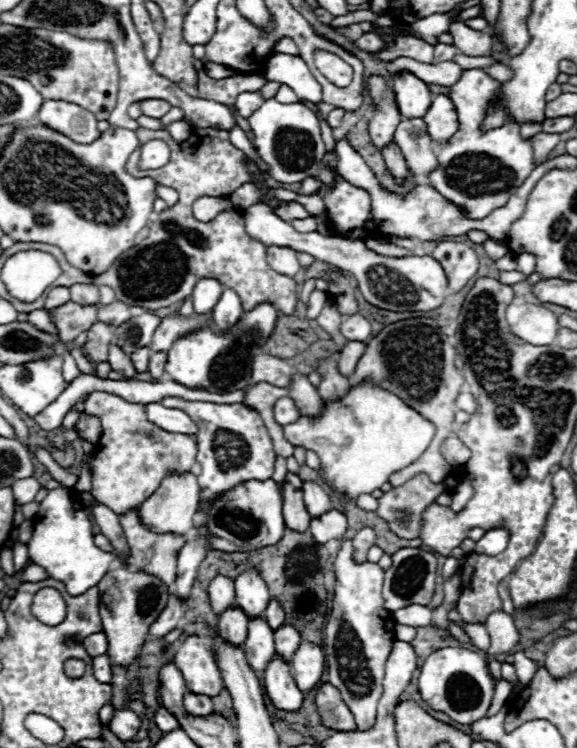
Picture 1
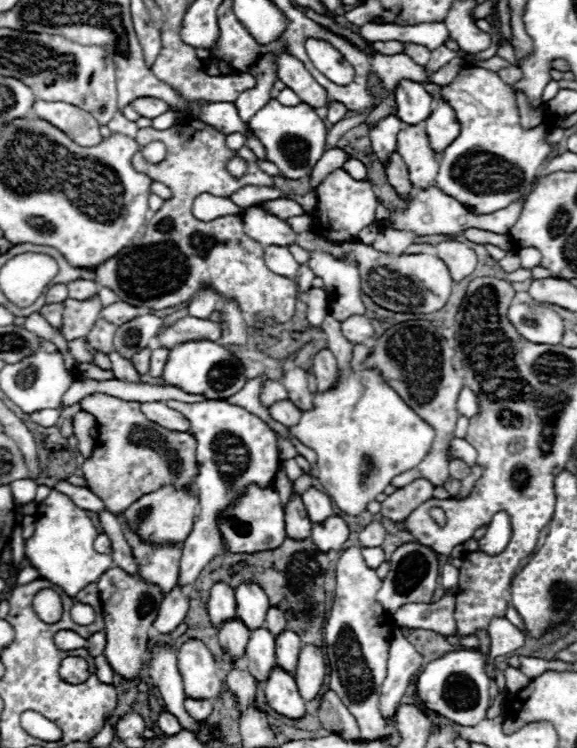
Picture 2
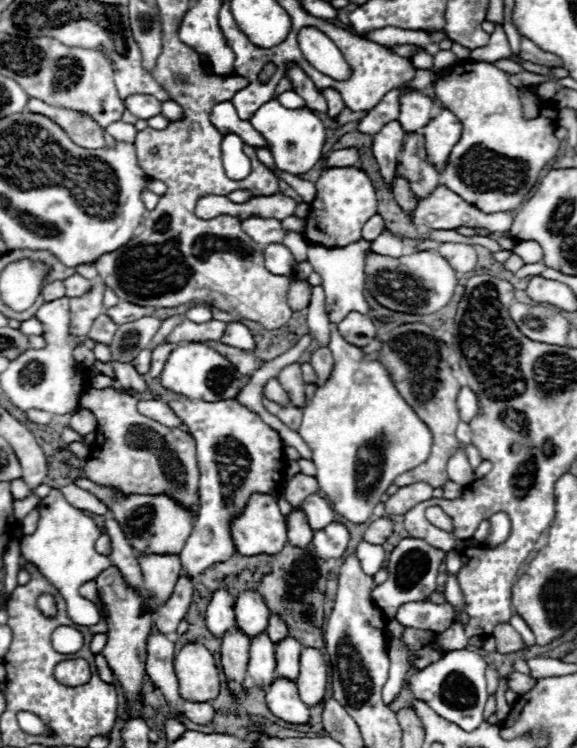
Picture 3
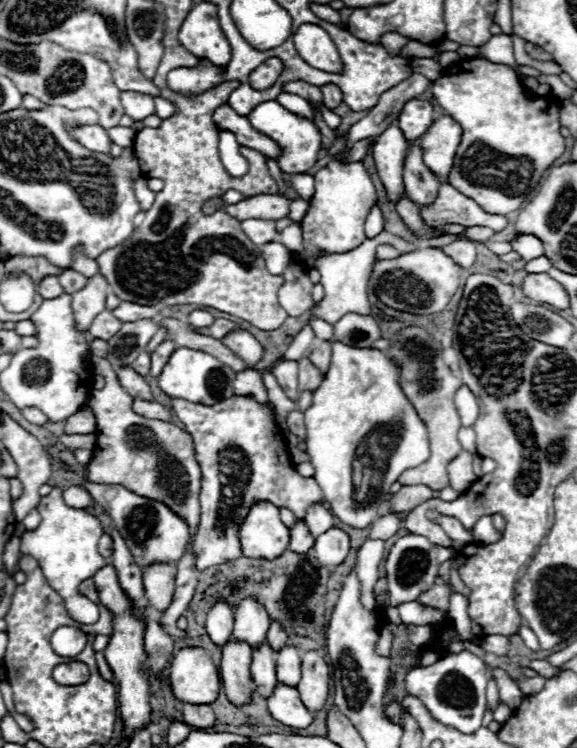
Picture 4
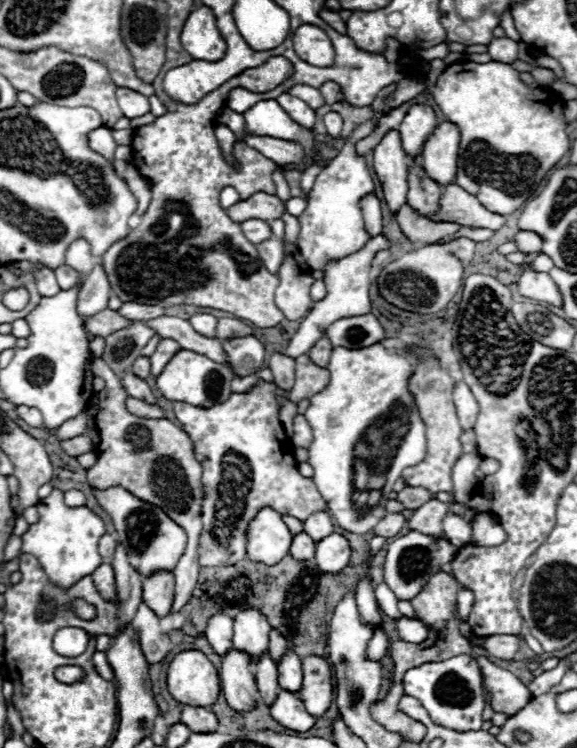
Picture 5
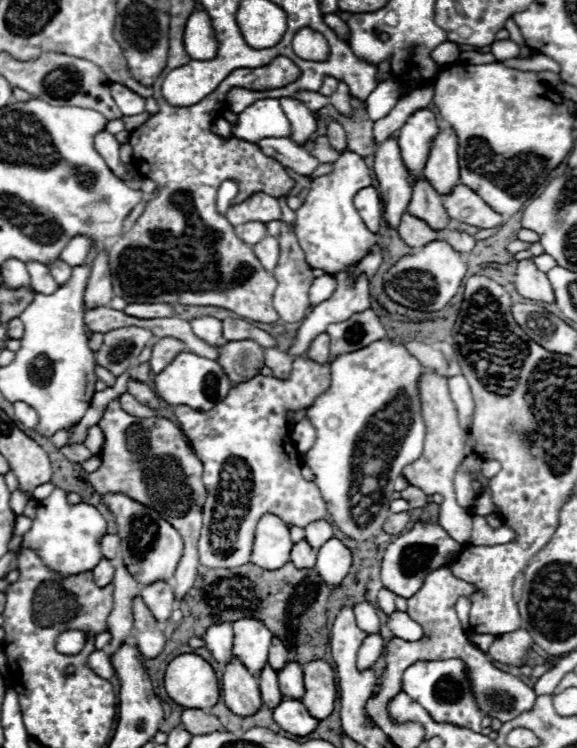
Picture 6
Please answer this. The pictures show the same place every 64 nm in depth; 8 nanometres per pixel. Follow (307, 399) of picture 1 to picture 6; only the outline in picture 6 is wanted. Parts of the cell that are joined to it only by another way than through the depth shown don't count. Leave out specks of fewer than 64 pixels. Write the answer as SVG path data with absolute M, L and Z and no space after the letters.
M266 348L264 350L264 364L272 370L274 378L286 380L292 372L294 358L288 352L280 352L278 348Z

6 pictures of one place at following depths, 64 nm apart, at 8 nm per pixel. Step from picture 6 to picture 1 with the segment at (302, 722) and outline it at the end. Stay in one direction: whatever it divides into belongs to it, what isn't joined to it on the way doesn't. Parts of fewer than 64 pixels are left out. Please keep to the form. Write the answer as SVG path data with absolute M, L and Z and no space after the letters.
M274 656L274 660L266 666L262 682L268 698L276 708L288 712L300 708L304 696L292 678L290 664L282 656Z

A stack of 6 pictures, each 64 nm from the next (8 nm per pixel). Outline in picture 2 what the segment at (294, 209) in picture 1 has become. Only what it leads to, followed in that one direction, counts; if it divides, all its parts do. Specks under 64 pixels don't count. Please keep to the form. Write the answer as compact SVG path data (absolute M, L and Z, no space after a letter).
M288 198L270 200L270 202L264 202L262 206L264 206L268 212L272 212L274 216L282 218L282 220L288 220L288 218L292 218L292 216L302 216L302 214L304 214L302 206L298 206L298 202L288 200Z

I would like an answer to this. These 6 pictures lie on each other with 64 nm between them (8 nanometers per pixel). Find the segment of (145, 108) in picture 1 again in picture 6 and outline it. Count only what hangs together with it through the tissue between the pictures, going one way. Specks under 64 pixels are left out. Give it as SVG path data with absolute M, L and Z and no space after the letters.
M112 84L112 94L114 94L114 102L118 104L118 108L124 116L136 116L136 114L144 112L146 98L134 94L132 90L126 90L126 86Z

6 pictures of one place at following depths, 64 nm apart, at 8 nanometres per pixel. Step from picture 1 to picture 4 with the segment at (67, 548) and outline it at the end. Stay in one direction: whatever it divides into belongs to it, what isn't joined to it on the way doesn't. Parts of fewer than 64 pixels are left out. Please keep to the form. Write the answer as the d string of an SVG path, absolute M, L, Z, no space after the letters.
M60 488L52 490L40 500L38 512L42 516L42 522L36 530L22 534L20 550L24 556L28 554L38 562L50 586L66 600L68 614L80 624L94 624L99 618L99 607L84 598L78 592L78 586L108 564L108 560L98 554L98 538L104 534L102 524L86 510L66 506Z

